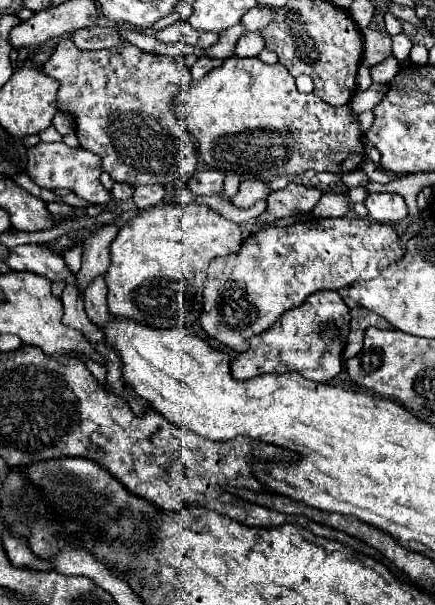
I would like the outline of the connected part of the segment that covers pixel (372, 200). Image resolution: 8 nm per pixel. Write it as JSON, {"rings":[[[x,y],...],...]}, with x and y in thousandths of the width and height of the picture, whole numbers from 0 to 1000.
{"rings":[[[894,317],[848,321],[839,340],[848,347],[848,360],[857,360],[862,367],[908,370],[931,364],[936,357],[936,337],[917,321],[894,321]]]}

